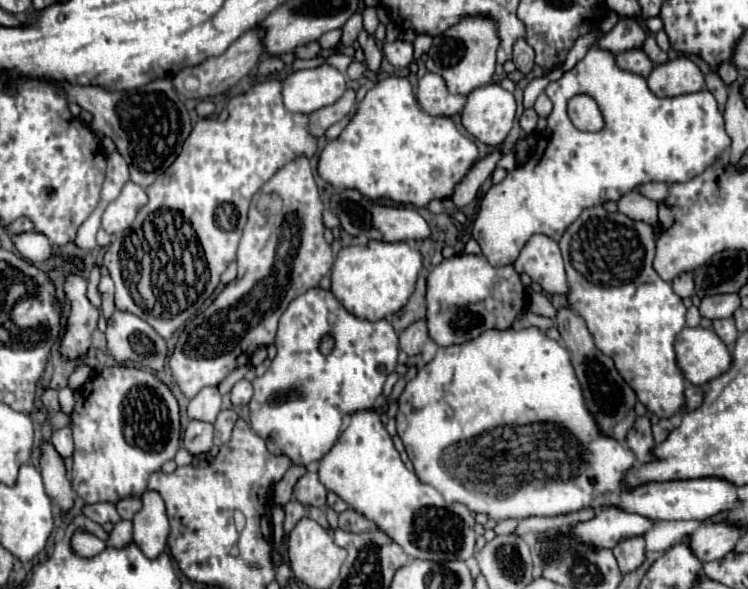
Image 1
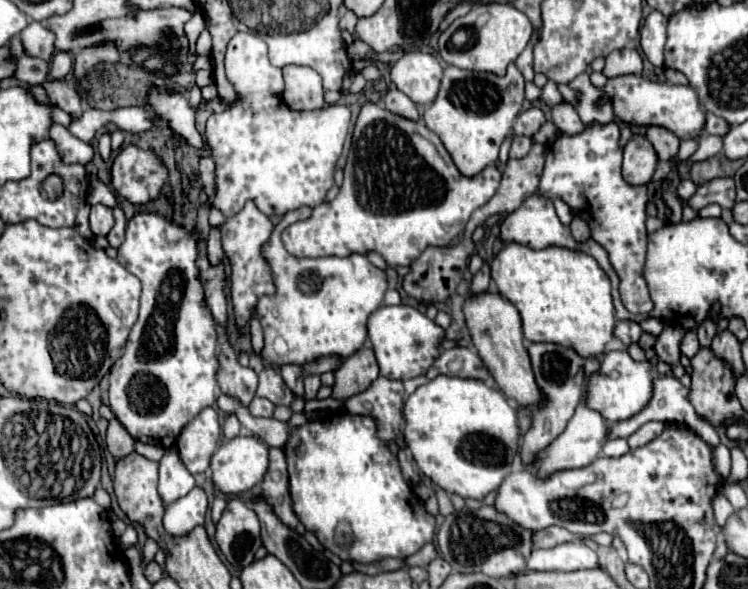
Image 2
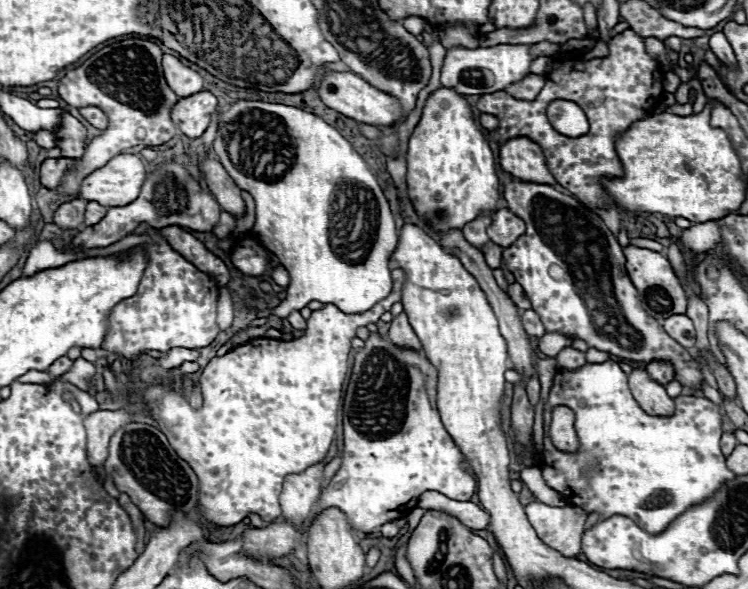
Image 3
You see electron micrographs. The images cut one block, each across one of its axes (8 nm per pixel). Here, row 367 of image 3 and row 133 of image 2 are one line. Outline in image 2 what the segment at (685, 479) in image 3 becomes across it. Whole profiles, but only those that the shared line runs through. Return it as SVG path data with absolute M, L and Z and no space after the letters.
M616 122L608 126L592 124L582 136L558 136L546 154L546 166L540 178L538 192L546 198L558 196L574 208L590 226L592 238L606 248L610 264L620 278L620 296L628 312L648 314L654 304L644 280L644 254L646 254L646 186L630 186L620 174L622 148L618 146L620 128Z

